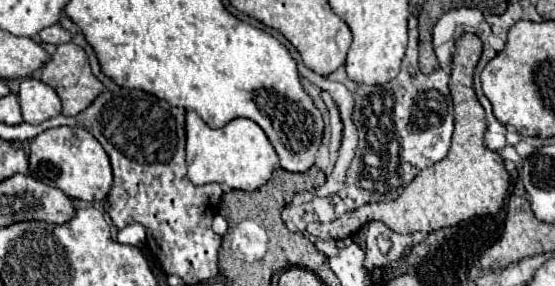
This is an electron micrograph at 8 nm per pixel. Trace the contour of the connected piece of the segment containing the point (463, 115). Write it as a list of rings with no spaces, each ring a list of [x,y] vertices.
[[[465,33],[455,43],[453,71],[449,79],[449,89],[455,105],[455,133],[447,157],[423,169],[395,201],[363,205],[331,223],[311,223],[307,225],[307,231],[311,235],[345,239],[355,235],[369,221],[381,221],[397,233],[431,233],[443,227],[457,225],[459,221],[465,221],[475,215],[497,215],[501,211],[509,189],[509,173],[499,153],[487,149],[483,143],[483,135],[487,129],[485,109],[473,89],[473,71],[481,53],[483,43],[473,33]]]

